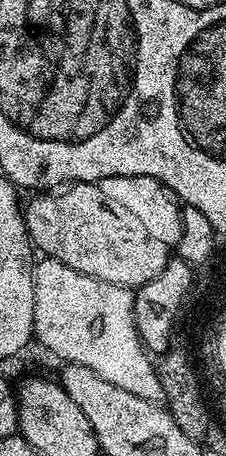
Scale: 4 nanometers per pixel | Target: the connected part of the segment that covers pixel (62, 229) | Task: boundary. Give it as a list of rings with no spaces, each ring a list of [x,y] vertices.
[[[111,176],[109,179],[88,182],[74,182],[60,191],[40,192],[34,194],[28,202],[24,204],[24,217],[26,219],[27,233],[31,237],[31,242],[36,250],[41,249],[44,256],[54,261],[65,263],[66,266],[79,271],[81,274],[89,275],[101,279],[103,282],[113,283],[114,285],[125,286],[136,289],[150,279],[156,278],[164,270],[168,262],[172,260],[174,251],[180,241],[181,231],[183,230],[182,210],[178,202],[172,197],[170,190],[164,188],[159,181],[151,176]]]

